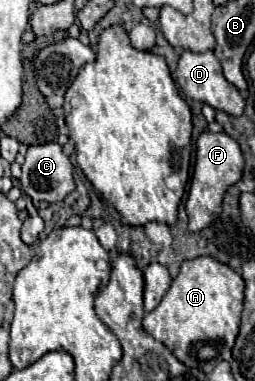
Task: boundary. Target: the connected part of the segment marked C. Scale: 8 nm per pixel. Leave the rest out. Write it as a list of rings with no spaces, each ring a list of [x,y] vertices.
[[[44,143],[44,145],[32,145],[26,151],[26,161],[22,165],[22,191],[32,199],[32,201],[48,201],[48,203],[58,203],[64,201],[74,189],[74,167],[68,159],[68,155],[62,151],[60,143]]]

